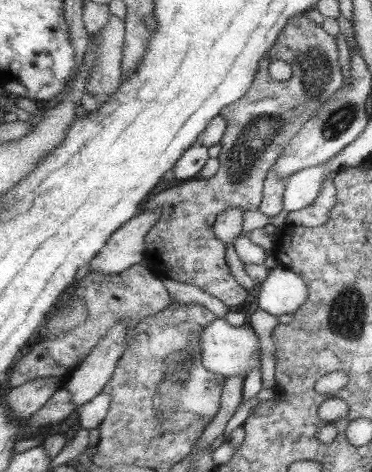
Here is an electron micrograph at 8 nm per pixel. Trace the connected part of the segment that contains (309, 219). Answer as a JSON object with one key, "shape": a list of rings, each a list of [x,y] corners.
{"shape":[[[337,173],[327,175],[327,181],[323,183],[323,191],[320,192],[319,199],[313,205],[309,205],[301,211],[290,211],[285,220],[286,226],[292,224],[317,228],[329,223],[331,213],[333,213],[335,205],[339,203],[338,187],[335,183],[337,175]]]}

